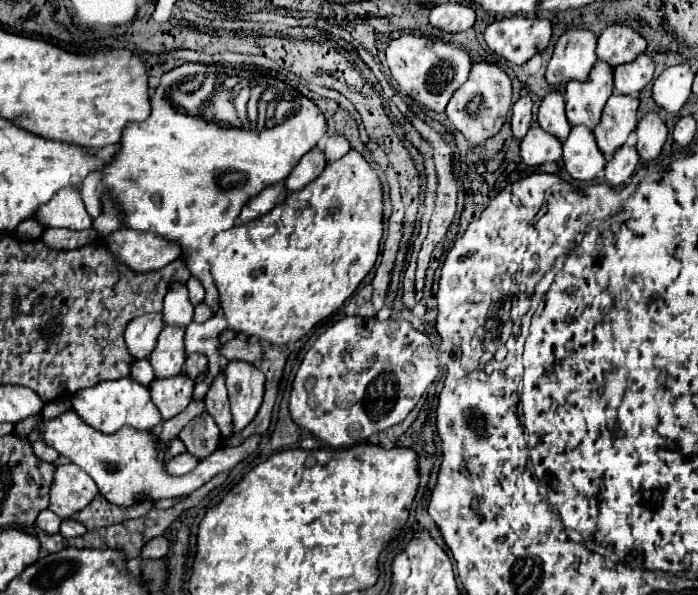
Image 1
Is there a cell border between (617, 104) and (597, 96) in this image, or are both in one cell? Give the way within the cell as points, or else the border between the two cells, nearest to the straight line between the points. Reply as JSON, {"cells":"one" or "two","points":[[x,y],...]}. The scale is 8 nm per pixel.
{"cells":"two","points":[[593,130],[598,126],[604,107],[606,106],[608,99],[614,93]]}

